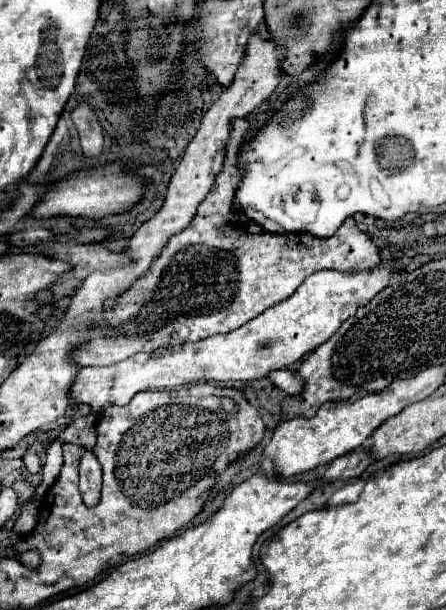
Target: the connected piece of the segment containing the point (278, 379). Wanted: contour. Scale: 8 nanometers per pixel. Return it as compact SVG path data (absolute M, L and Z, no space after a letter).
M281 368L281 370L271 370L267 376L265 376L271 384L275 384L279 390L283 392L289 392L289 394L297 394L303 390L303 382L287 368Z

